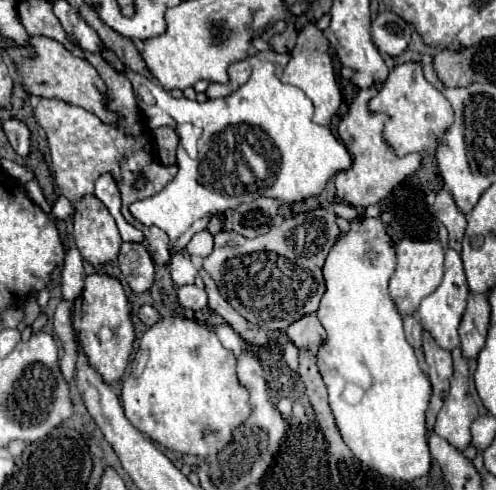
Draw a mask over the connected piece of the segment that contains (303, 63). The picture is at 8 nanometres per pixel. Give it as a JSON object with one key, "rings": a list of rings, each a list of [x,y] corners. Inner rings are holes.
{"rings":[[[308,22],[296,38],[296,46],[290,52],[290,62],[284,68],[284,76],[282,80],[288,84],[298,86],[314,104],[314,122],[316,124],[330,124],[332,114],[336,114],[340,102],[342,102],[342,94],[334,76],[334,66],[332,66],[332,58],[328,54],[328,38],[324,36],[324,32],[316,26],[316,22]]]}

